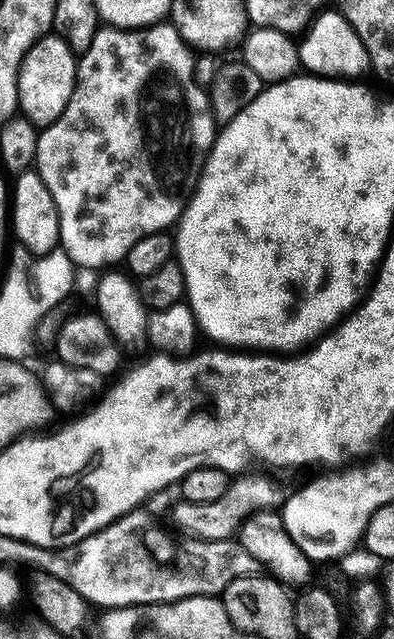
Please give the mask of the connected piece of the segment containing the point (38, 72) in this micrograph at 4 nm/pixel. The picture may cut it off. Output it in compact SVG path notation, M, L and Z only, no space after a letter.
M49 32L37 40L26 52L18 72L19 113L27 118L33 126L43 128L54 124L62 112L66 112L66 104L70 104L70 96L76 87L76 64L78 55L66 44L66 40L55 32Z

